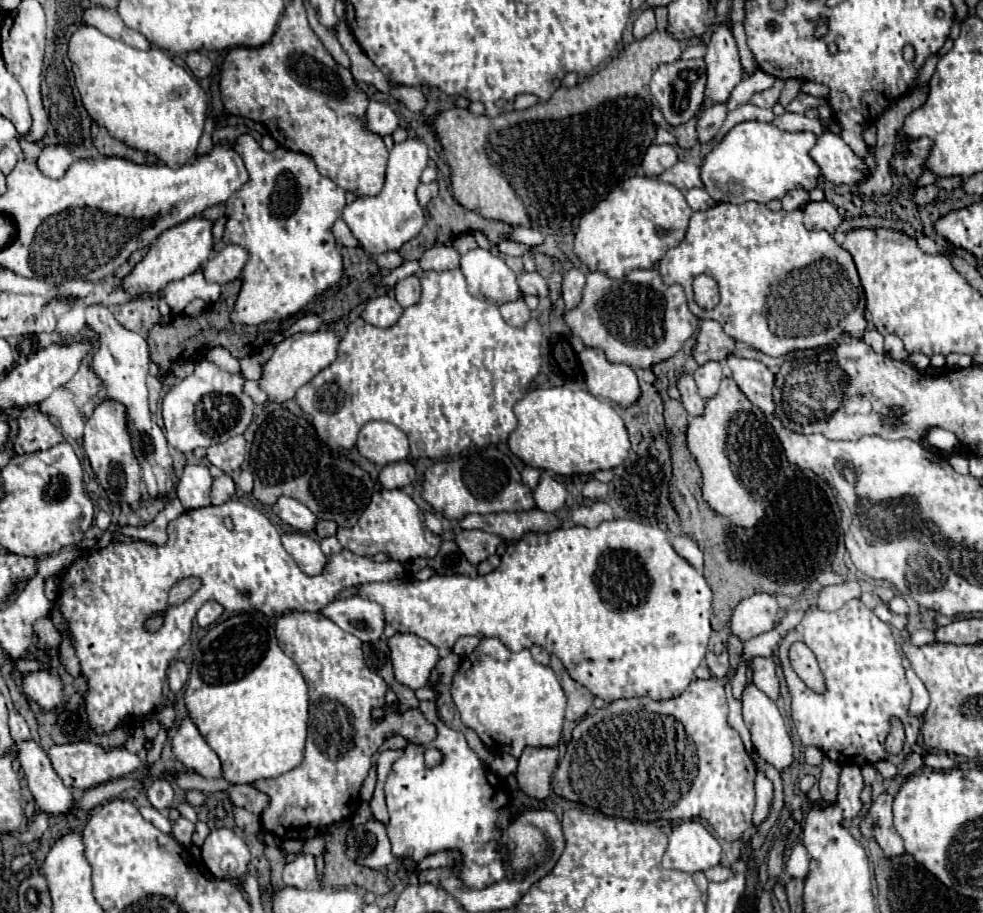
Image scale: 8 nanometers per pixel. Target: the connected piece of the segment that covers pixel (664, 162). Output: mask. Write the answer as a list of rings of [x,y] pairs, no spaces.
[[[652,144],[642,160],[642,168],[646,172],[646,176],[656,178],[660,176],[660,172],[664,172],[664,168],[672,168],[672,164],[678,162],[678,154],[674,150],[674,146],[670,144]]]

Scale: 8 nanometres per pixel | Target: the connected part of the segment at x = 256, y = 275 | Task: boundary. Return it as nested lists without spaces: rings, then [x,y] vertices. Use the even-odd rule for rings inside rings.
[[[240,136],[234,144],[250,174],[248,184],[226,202],[228,222],[224,244],[248,248],[250,258],[242,272],[242,290],[232,322],[262,324],[300,312],[314,296],[342,278],[342,252],[332,236],[332,224],[342,218],[346,192],[316,170],[316,164],[292,150],[264,152],[252,136]],[[274,274],[277,279],[269,279]]]

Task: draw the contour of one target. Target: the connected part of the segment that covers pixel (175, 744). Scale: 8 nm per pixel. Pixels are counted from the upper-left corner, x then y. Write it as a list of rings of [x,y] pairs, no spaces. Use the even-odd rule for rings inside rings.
[[[186,716],[176,728],[172,738],[172,752],[188,770],[204,778],[220,778],[220,760],[206,744],[190,716]]]

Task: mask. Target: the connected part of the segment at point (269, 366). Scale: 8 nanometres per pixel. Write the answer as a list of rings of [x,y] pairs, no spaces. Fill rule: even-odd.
[[[322,328],[316,332],[298,332],[282,340],[272,358],[262,366],[264,374],[260,378],[260,388],[270,396],[272,402],[288,402],[294,398],[296,390],[308,384],[320,370],[330,366],[338,358],[340,334],[332,328]]]

